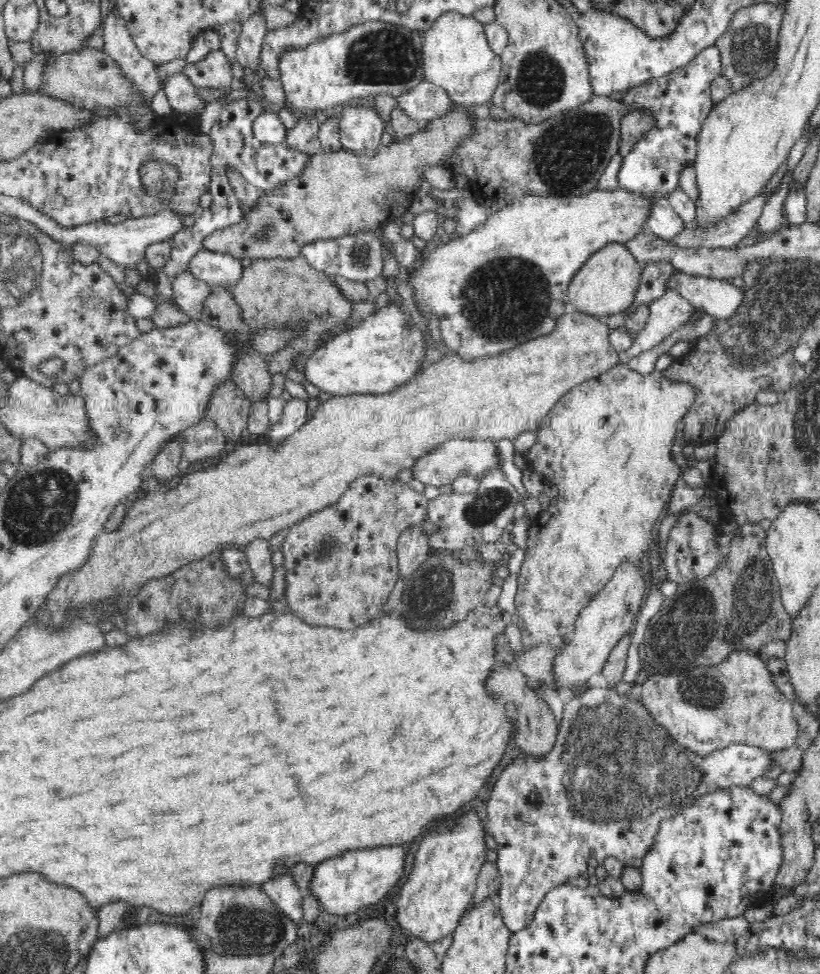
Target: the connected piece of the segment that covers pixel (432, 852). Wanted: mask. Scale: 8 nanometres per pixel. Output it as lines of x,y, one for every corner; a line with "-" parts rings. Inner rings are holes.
473,808
457,816
454,824
444,828
442,833
428,833
414,850
414,860
411,872
402,884
398,904
398,928
402,928
406,936
422,939
426,942
436,942
436,940
447,940
451,933
454,933
459,926
462,915
471,906
473,892
476,890
477,878
484,862
486,862
486,839
488,835
483,826
483,816
479,817
478,812

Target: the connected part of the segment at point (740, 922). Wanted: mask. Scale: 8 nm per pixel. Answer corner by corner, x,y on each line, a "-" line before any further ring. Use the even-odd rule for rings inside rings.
743,915
735,918
726,918
718,922
707,922
692,928
689,934
698,934
706,940
717,943
734,943
748,932
749,924

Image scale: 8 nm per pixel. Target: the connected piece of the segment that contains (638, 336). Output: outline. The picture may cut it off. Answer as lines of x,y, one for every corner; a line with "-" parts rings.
674,289
666,292
649,304
649,316
644,328
634,335
633,345
622,353
619,360
623,365
628,364
631,358
651,351
656,344
668,338
676,328
682,326
691,318
694,306

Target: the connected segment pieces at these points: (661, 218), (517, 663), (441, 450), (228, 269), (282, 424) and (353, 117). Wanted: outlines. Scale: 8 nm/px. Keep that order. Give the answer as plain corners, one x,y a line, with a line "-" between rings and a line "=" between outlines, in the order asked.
651,201
644,228
660,239
670,240
682,231
683,222
667,201
=
554,642
536,645
536,648
526,650
524,656
514,656
514,668
523,673
525,682
538,690
538,684
552,684
554,656
559,649
=
455,439
444,442
434,449
430,454
422,456
411,468
414,473
414,479
422,482
424,485
440,487
452,485
455,479
463,474
468,474
474,479
481,481
483,476
493,470
502,470
502,450
497,442
466,439
=
198,251
194,258
191,258
189,271
200,281
206,282
212,288
232,288
234,282
242,276
242,265
244,260
240,260
231,254
219,253
218,251
=
292,397
291,400
286,401
280,420
271,425
268,434
264,437
270,438
270,447
278,447
305,424
308,420
306,409
307,402
298,397
=
344,104
336,110
340,142
346,151
374,156
386,122
372,108

